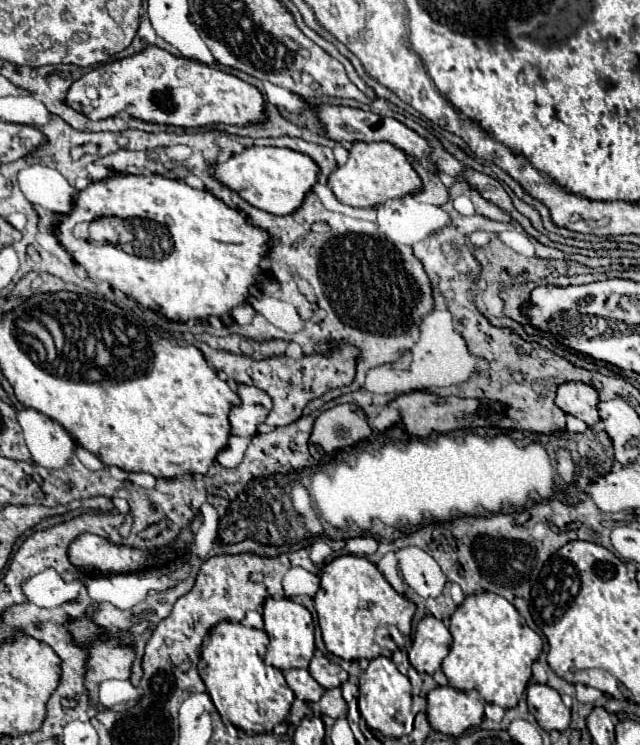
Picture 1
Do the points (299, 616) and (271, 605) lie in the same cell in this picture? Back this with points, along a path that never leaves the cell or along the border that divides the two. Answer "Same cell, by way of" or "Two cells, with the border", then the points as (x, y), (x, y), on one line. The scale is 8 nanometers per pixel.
Same cell, by way of (292, 607)

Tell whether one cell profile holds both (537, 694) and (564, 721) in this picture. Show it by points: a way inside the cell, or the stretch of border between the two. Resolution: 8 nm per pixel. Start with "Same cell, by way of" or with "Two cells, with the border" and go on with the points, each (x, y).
Same cell, by way of (545, 710)

